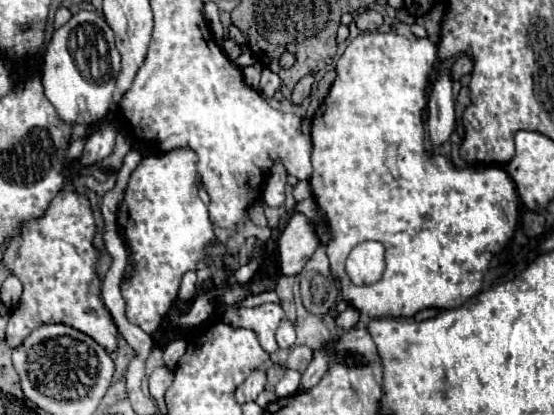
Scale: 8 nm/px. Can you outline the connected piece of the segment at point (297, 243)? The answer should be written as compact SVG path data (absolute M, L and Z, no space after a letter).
M293 214L277 242L281 272L287 276L297 276L317 246L319 236L313 228L313 222L305 214Z

